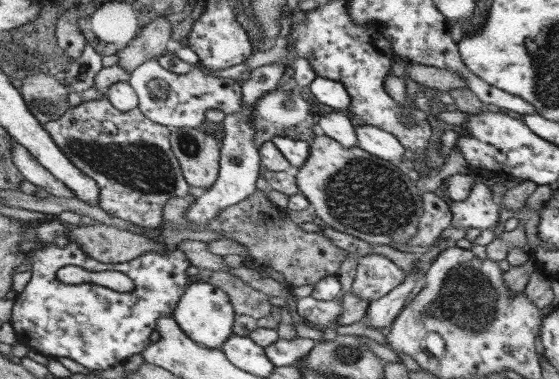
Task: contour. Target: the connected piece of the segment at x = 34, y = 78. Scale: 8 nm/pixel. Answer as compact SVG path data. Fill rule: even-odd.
M41 72L25 77L20 91L28 104L32 99L46 99L54 105L62 105L67 101L68 94L68 89L62 84L61 76Z

